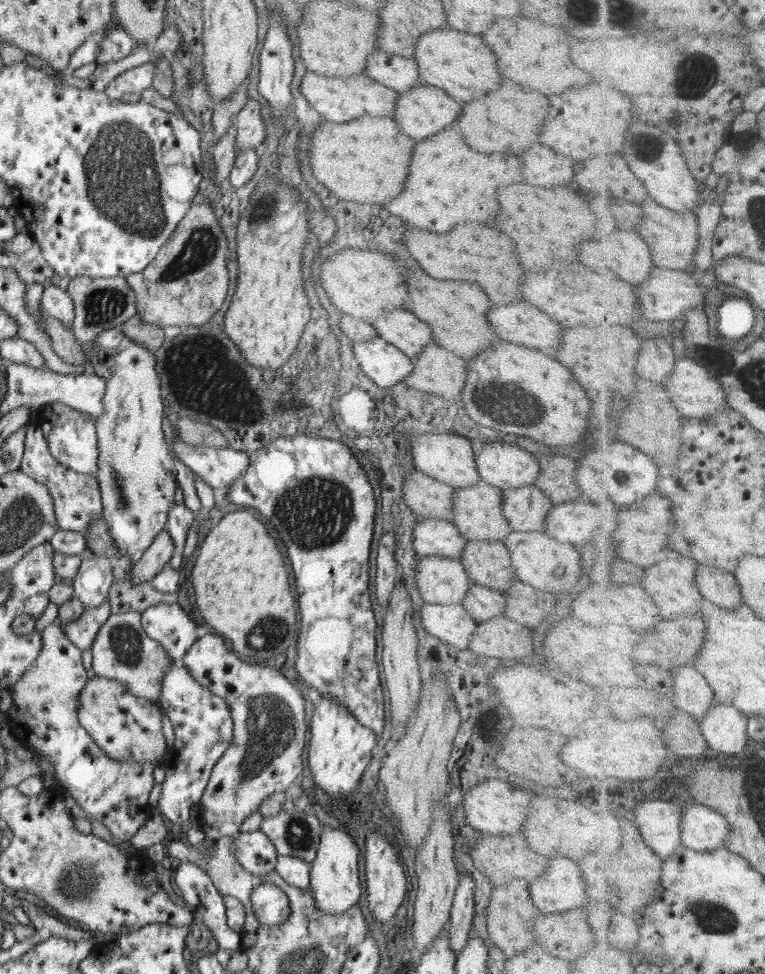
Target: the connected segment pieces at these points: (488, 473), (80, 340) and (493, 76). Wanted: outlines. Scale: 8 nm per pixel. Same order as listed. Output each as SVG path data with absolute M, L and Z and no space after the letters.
M502 441L481 445L473 443L482 481L502 490L515 490L537 482L541 466L535 454Z
M89 276L74 277L66 289L75 306L75 317L71 333L78 344L86 344L99 332L115 328L137 314L135 292L128 286L125 277L90 278Z
M450 27L424 33L417 42L414 59L418 63L420 78L424 84L441 88L447 94L451 92L492 92L502 82L502 76L496 68L494 52L480 40L466 32Z

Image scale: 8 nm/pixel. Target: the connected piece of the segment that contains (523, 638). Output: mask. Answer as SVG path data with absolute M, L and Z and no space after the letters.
M503 616L482 619L477 623L477 631L471 639L471 648L482 656L510 658L508 663L534 654L532 645L536 632L527 626L509 620Z

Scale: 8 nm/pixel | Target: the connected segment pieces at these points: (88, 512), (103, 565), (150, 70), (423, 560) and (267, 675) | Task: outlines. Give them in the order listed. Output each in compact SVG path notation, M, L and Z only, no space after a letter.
M30 424L27 429L25 450L19 469L48 487L54 502L57 527L62 530L75 530L86 540L90 523L102 520L103 505L97 477L73 471L71 468L60 464L60 461L52 457L47 442L42 436L42 430L36 424Z
M94 553L81 561L78 574L69 582L75 596L85 608L96 608L109 598L109 588L113 582L112 561Z
M154 62L133 67L112 80L112 92L110 92L110 83L106 86L106 95L111 99L120 100L124 95L142 93L151 86L154 76Z
M418 555L416 584L426 603L462 604L472 580L459 559Z
M207 634L198 637L184 655L184 664L190 674L202 685L208 687L216 696L222 697L233 718L233 739L224 751L222 758L216 762L208 784L204 789L201 805L204 814L200 818L200 826L208 840L205 848L210 851L214 842L222 837L240 833L244 822L259 812L260 805L275 792L283 792L298 778L302 772L302 752L306 746L306 714L304 698L298 688L274 666L255 665L242 662L234 653L225 649L223 637L218 634Z

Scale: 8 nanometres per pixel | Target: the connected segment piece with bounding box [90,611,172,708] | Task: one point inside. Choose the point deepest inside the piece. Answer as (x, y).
(122, 651)

